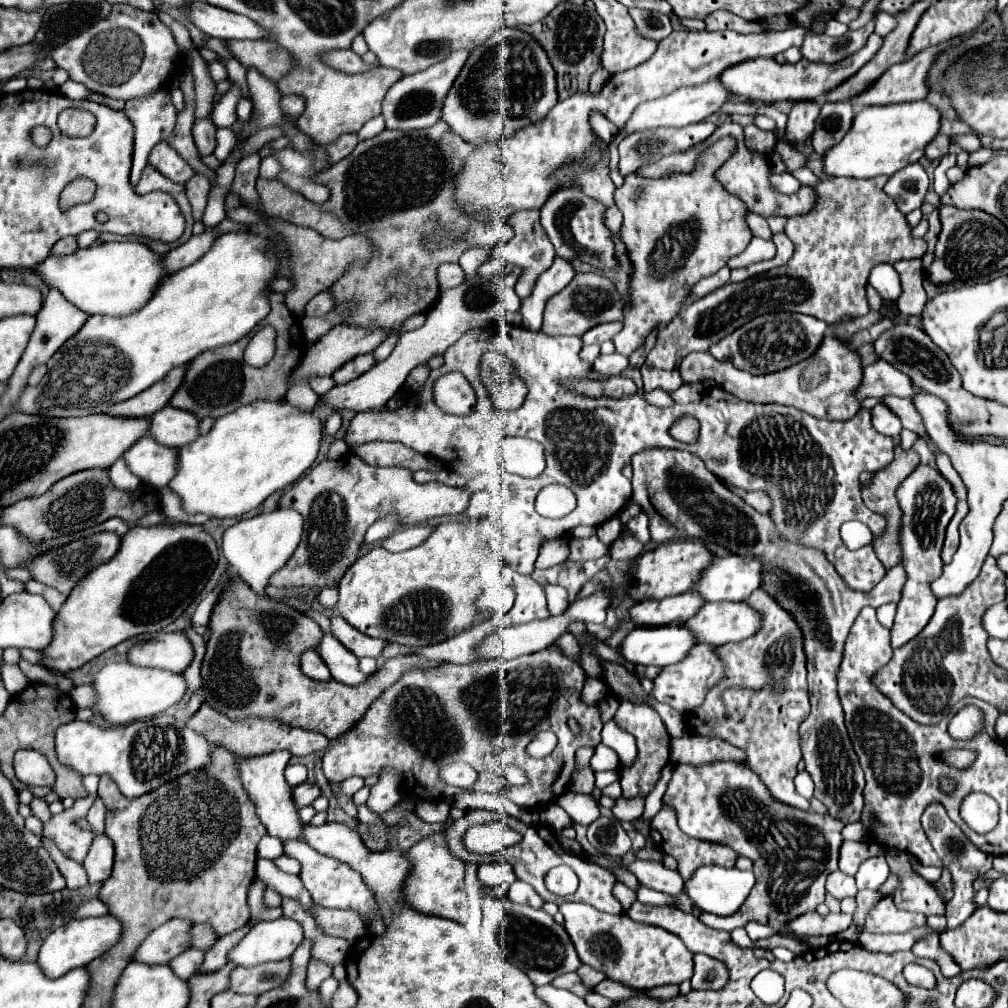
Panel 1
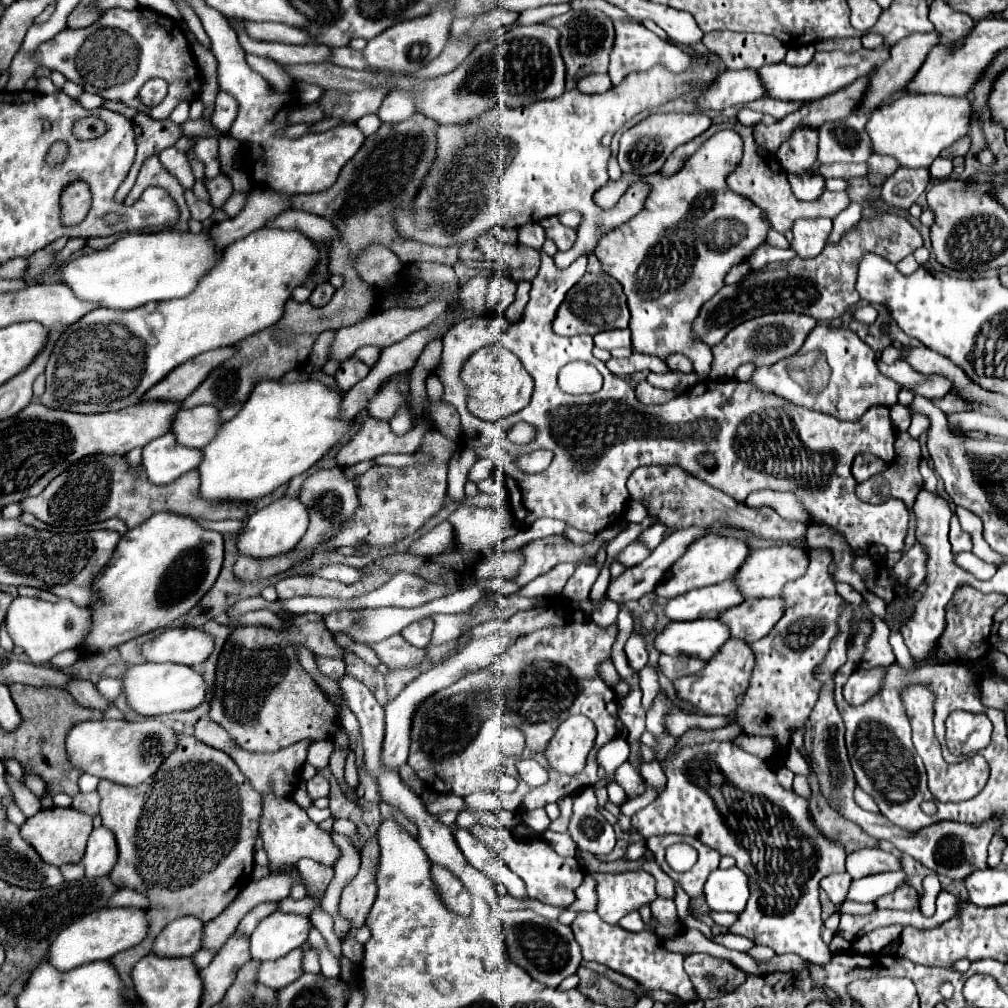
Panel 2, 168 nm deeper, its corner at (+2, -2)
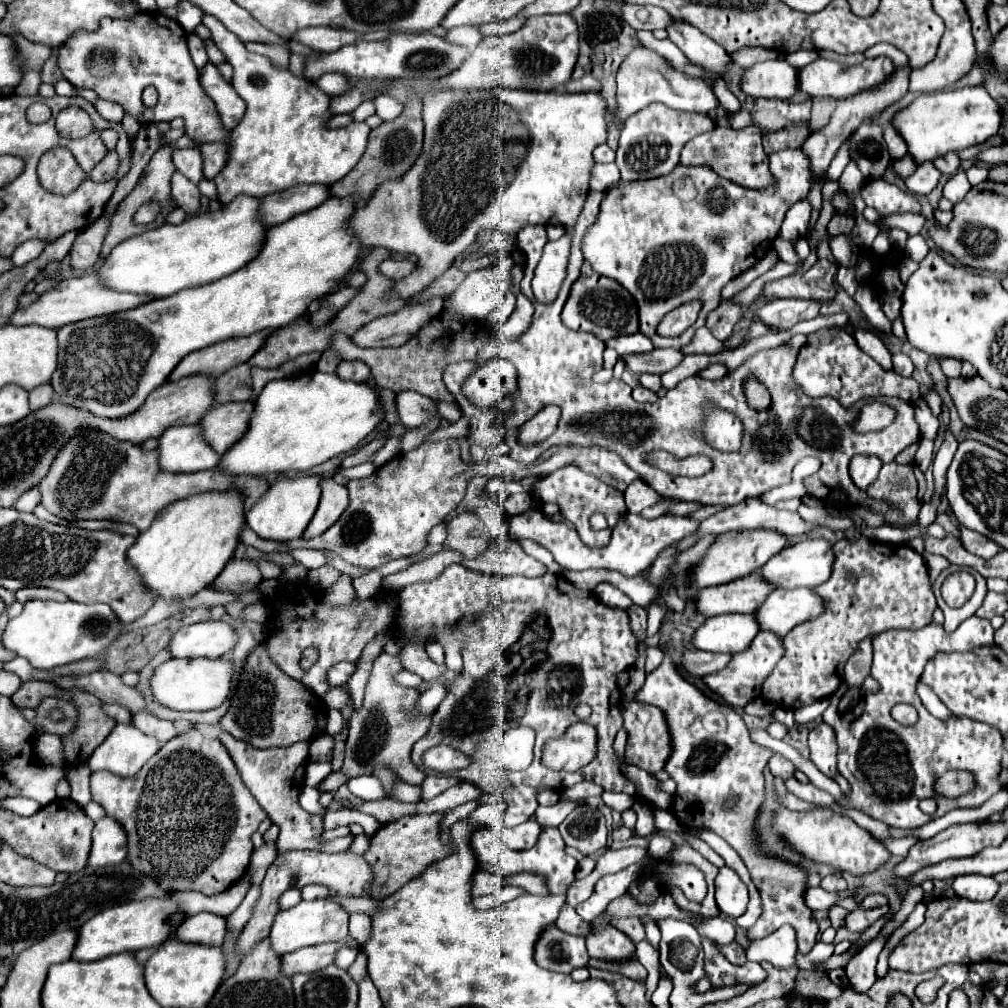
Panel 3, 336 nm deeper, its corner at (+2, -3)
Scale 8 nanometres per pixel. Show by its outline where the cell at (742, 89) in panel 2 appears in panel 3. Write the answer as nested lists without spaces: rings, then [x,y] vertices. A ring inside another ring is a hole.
[[[764,61],[744,73],[742,89],[754,97],[788,99],[800,91],[798,73],[800,71],[786,61]]]

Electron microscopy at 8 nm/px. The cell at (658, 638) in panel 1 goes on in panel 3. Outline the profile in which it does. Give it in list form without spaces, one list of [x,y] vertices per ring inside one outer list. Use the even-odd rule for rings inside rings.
[[[754,613],[716,615],[696,629],[692,643],[702,651],[714,653],[740,653],[746,651],[760,627]]]

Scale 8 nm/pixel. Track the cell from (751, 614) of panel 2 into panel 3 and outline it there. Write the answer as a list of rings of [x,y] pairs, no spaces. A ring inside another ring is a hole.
[[[778,589],[766,603],[756,611],[762,629],[774,631],[778,635],[790,633],[796,625],[802,625],[824,611],[824,601],[814,589]]]

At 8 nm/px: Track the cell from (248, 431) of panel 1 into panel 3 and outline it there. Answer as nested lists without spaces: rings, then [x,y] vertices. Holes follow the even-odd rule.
[[[310,373],[290,377],[290,379],[276,379],[270,381],[256,399],[256,409],[250,419],[250,427],[246,435],[230,447],[222,455],[222,471],[230,471],[232,475],[266,475],[266,473],[286,473],[286,471],[308,471],[324,461],[338,457],[356,449],[356,445],[370,435],[384,419],[384,405],[380,395],[368,383],[344,381],[336,373]]]

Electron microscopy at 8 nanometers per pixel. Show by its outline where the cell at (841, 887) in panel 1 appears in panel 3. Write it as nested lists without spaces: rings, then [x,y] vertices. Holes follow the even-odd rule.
[[[826,875],[826,877],[822,879],[822,889],[824,889],[824,891],[832,891],[832,893],[836,893],[836,891],[846,891],[846,881],[844,881],[840,875]]]

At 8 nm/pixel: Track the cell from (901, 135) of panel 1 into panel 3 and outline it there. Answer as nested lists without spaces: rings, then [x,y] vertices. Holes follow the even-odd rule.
[[[982,85],[920,95],[910,107],[898,111],[892,121],[892,125],[896,125],[906,139],[908,151],[914,155],[916,163],[932,161],[936,155],[944,155],[946,151],[960,151],[972,145],[980,145],[994,137],[1002,123],[1002,105],[994,101]]]

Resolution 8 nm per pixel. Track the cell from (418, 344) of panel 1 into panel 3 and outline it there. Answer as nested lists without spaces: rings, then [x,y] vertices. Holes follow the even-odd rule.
[[[400,391],[396,395],[396,407],[400,415],[400,425],[404,427],[420,427],[430,419],[440,417],[436,403],[430,397],[422,397],[414,391]]]

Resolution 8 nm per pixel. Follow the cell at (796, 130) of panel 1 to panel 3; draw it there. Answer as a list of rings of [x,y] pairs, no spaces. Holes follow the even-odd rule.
[[[802,149],[774,153],[772,177],[774,181],[766,189],[746,189],[716,175],[714,171],[710,171],[710,167],[678,165],[670,175],[634,183],[618,181],[606,189],[606,199],[602,201],[600,215],[584,235],[582,255],[598,275],[616,279],[634,295],[640,309],[640,331],[650,337],[656,347],[682,349],[686,343],[690,343],[694,331],[706,323],[708,313],[720,305],[722,287],[742,271],[750,269],[754,263],[758,263],[758,259],[762,259],[762,255],[766,255],[766,251],[770,251],[774,239],[778,237],[786,211],[794,203],[806,199],[810,191],[810,171],[806,171]],[[692,299],[704,301],[696,323],[678,337],[658,337],[656,327],[662,317]]]

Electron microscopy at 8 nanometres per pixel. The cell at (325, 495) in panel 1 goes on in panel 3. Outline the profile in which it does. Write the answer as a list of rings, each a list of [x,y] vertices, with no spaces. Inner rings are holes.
[[[324,479],[320,505],[302,537],[312,539],[316,535],[322,535],[322,531],[326,531],[326,527],[332,527],[338,521],[338,515],[342,515],[342,511],[346,509],[346,503],[350,503],[346,487],[338,485],[334,479]]]

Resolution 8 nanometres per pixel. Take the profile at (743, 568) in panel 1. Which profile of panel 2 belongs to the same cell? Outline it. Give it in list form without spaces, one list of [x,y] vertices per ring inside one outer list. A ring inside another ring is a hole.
[[[776,544],[776,546],[770,546],[770,548],[764,548],[764,550],[754,550],[748,554],[746,562],[736,570],[734,574],[734,582],[736,582],[736,588],[738,592],[744,596],[744,598],[762,598],[762,596],[778,596],[782,586],[790,580],[796,580],[800,578],[802,574],[806,574],[806,568],[808,568],[808,558],[804,554],[802,548],[796,548],[796,546],[790,546],[790,544]]]

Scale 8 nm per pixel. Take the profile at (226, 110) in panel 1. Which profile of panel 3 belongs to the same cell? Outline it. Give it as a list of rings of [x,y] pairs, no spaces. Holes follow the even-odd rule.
[[[206,63],[202,69],[198,69],[198,73],[200,73],[198,79],[200,79],[202,89],[216,103],[216,111],[218,111],[218,117],[222,121],[222,127],[226,131],[234,129],[246,113],[246,103],[236,93],[236,89],[228,81],[222,79],[216,65]]]

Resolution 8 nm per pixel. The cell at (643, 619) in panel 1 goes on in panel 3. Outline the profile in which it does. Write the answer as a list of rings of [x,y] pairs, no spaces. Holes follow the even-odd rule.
[[[750,573],[742,579],[700,589],[696,593],[698,611],[714,617],[722,613],[752,613],[778,585],[766,581],[760,573]]]

